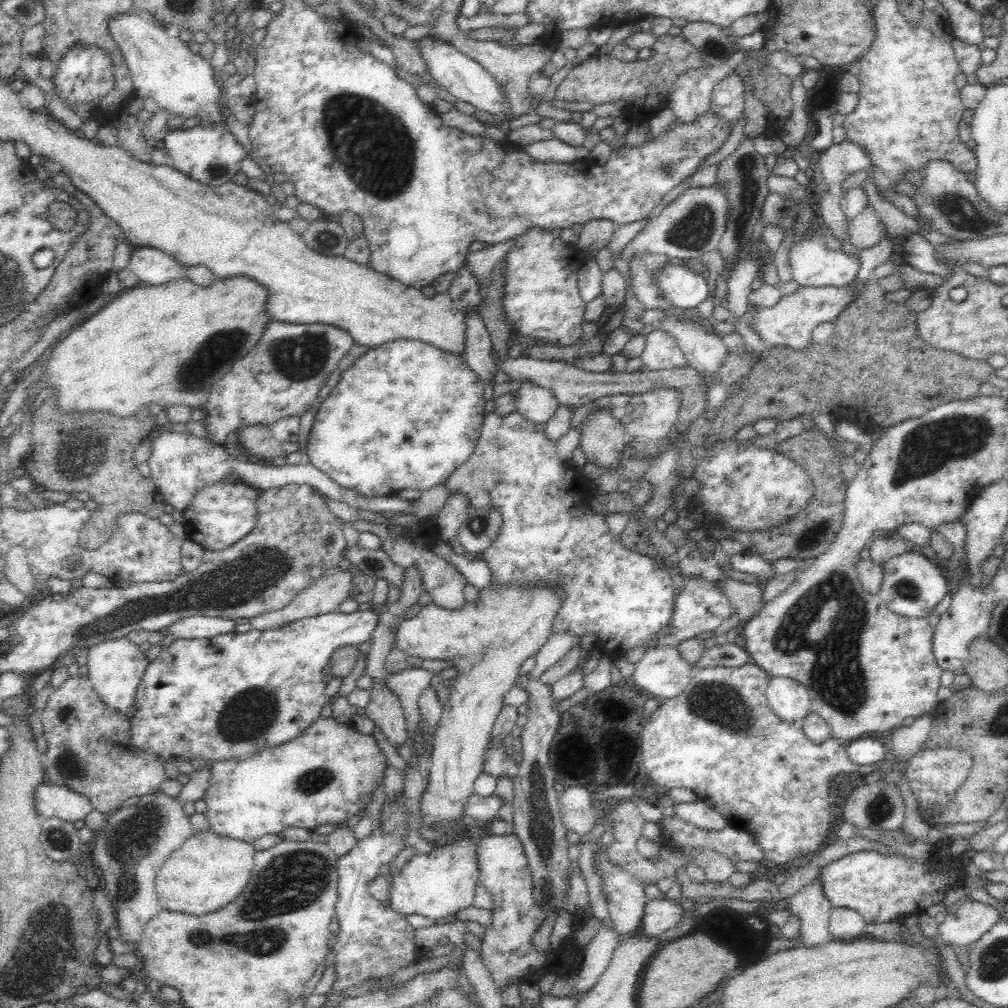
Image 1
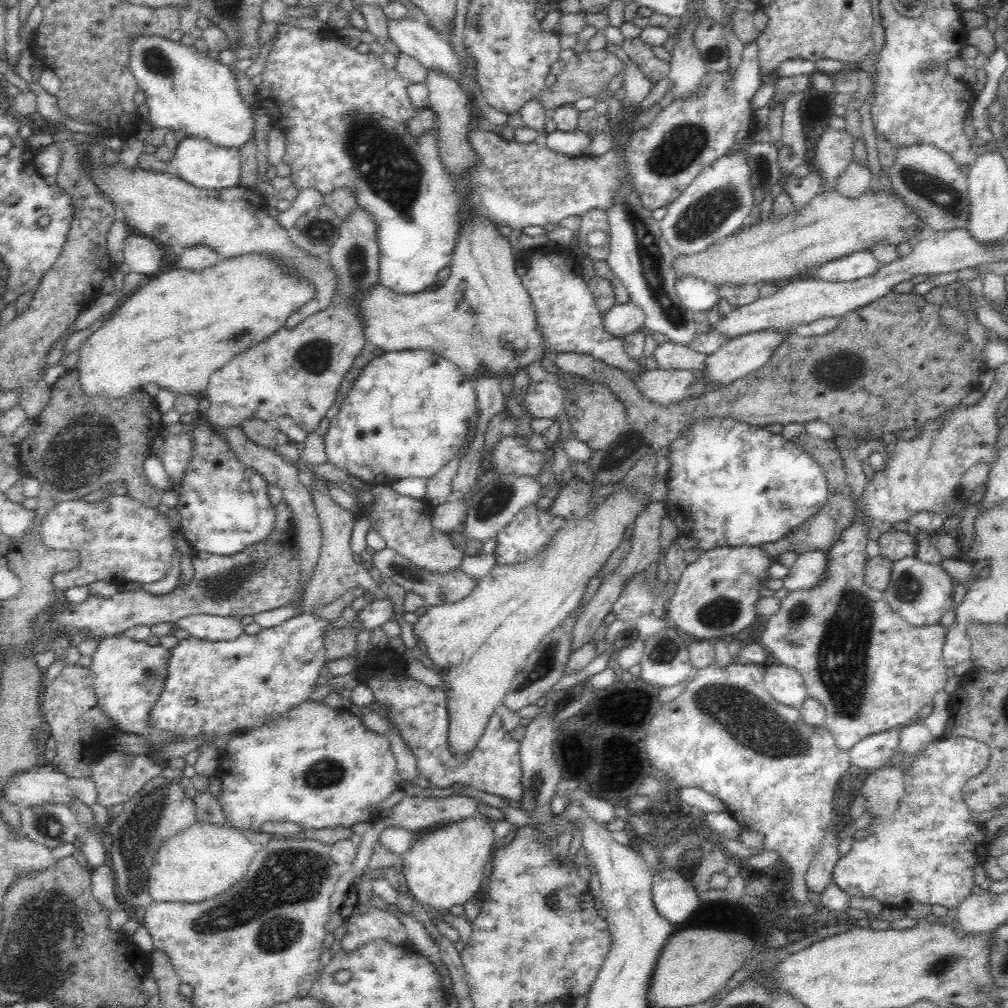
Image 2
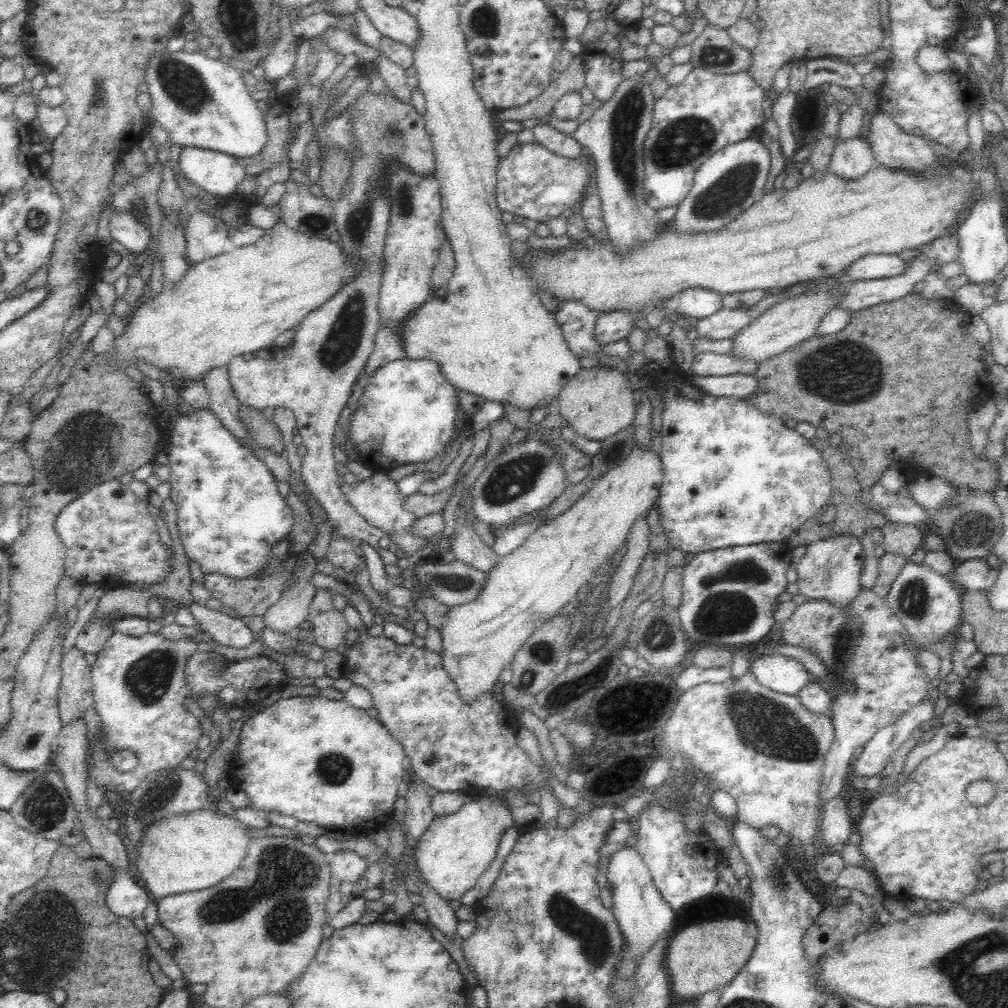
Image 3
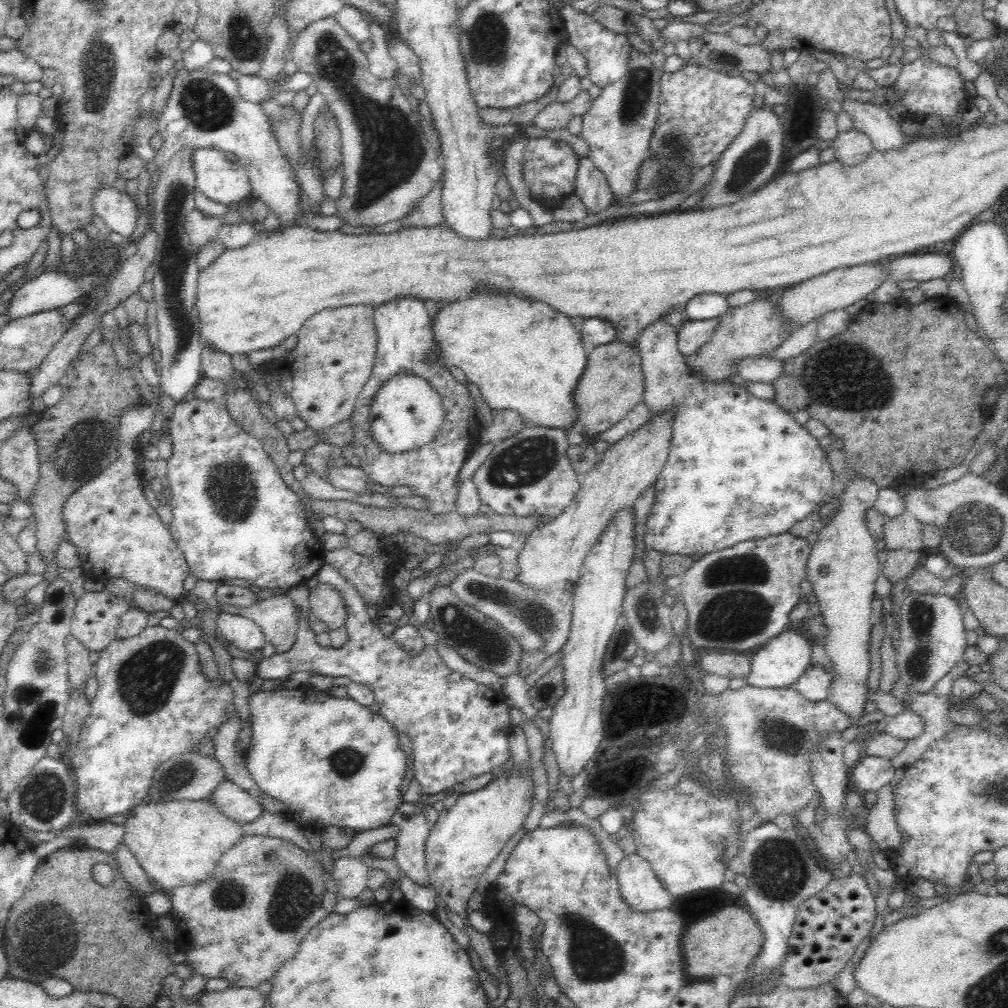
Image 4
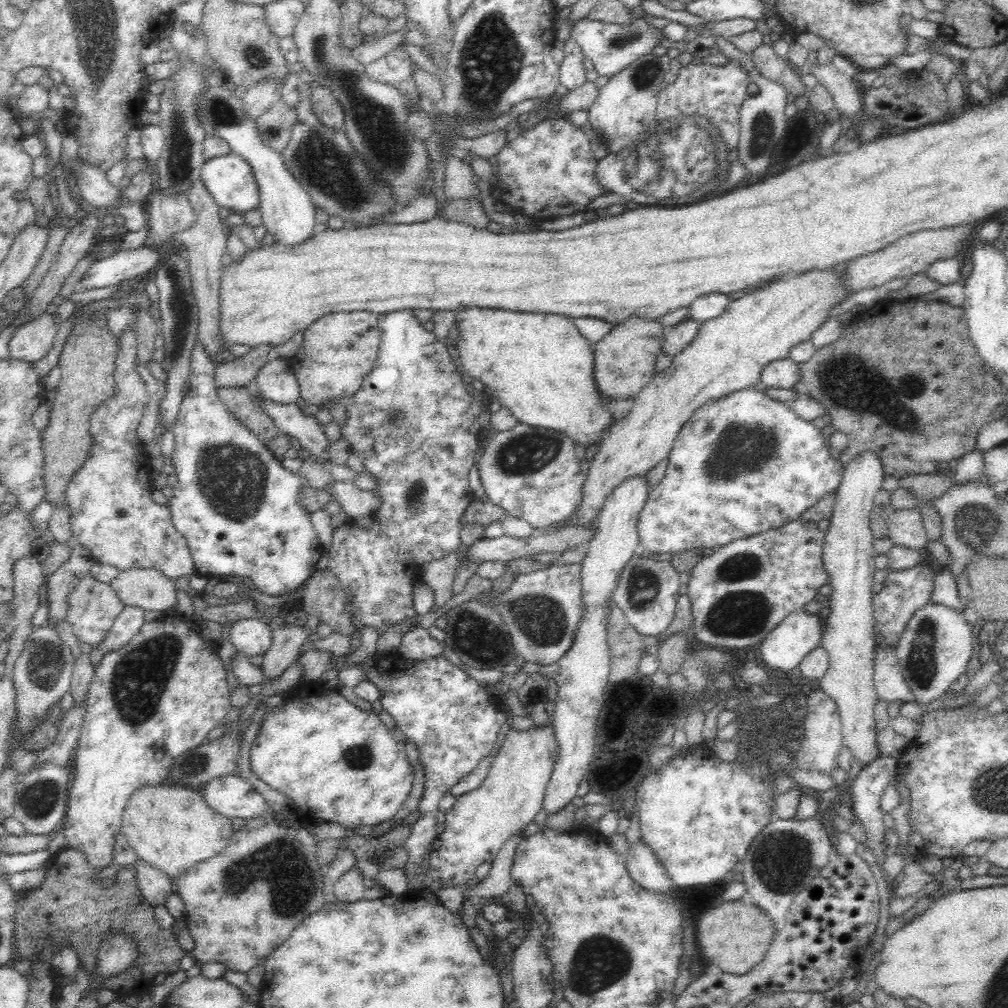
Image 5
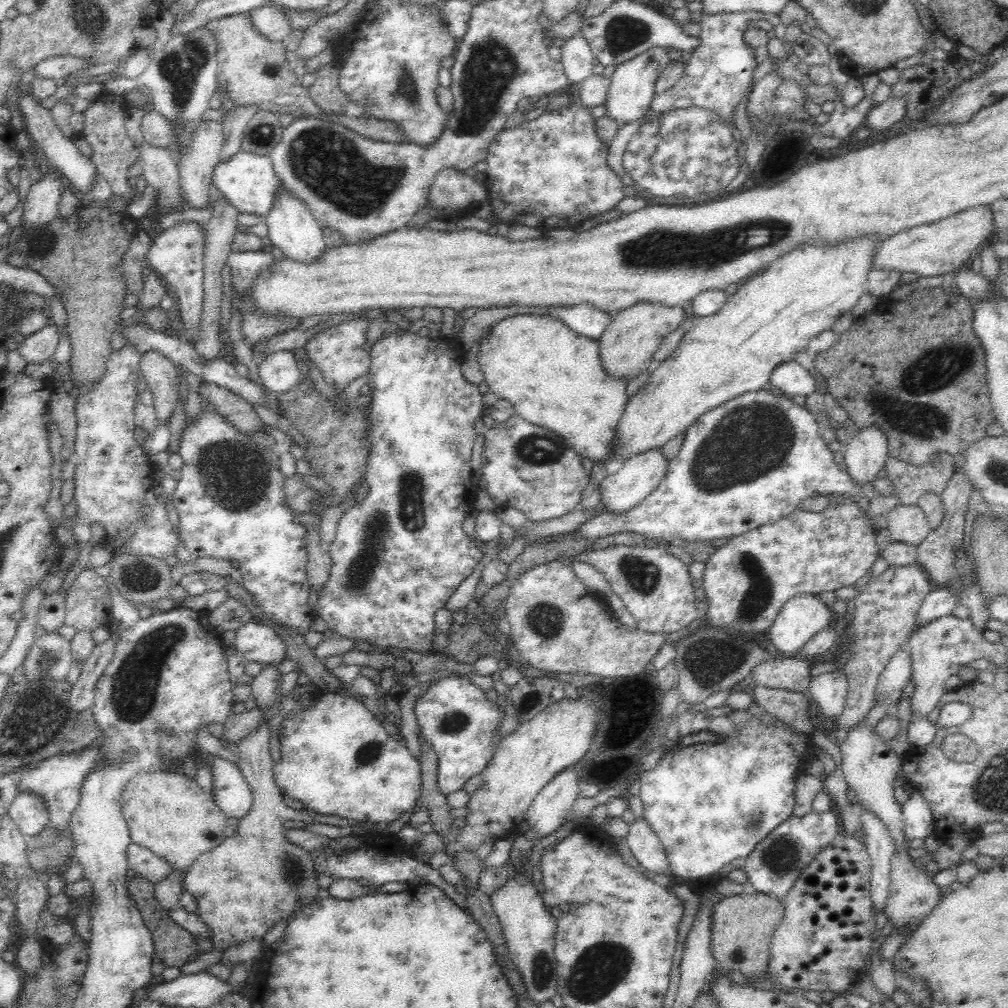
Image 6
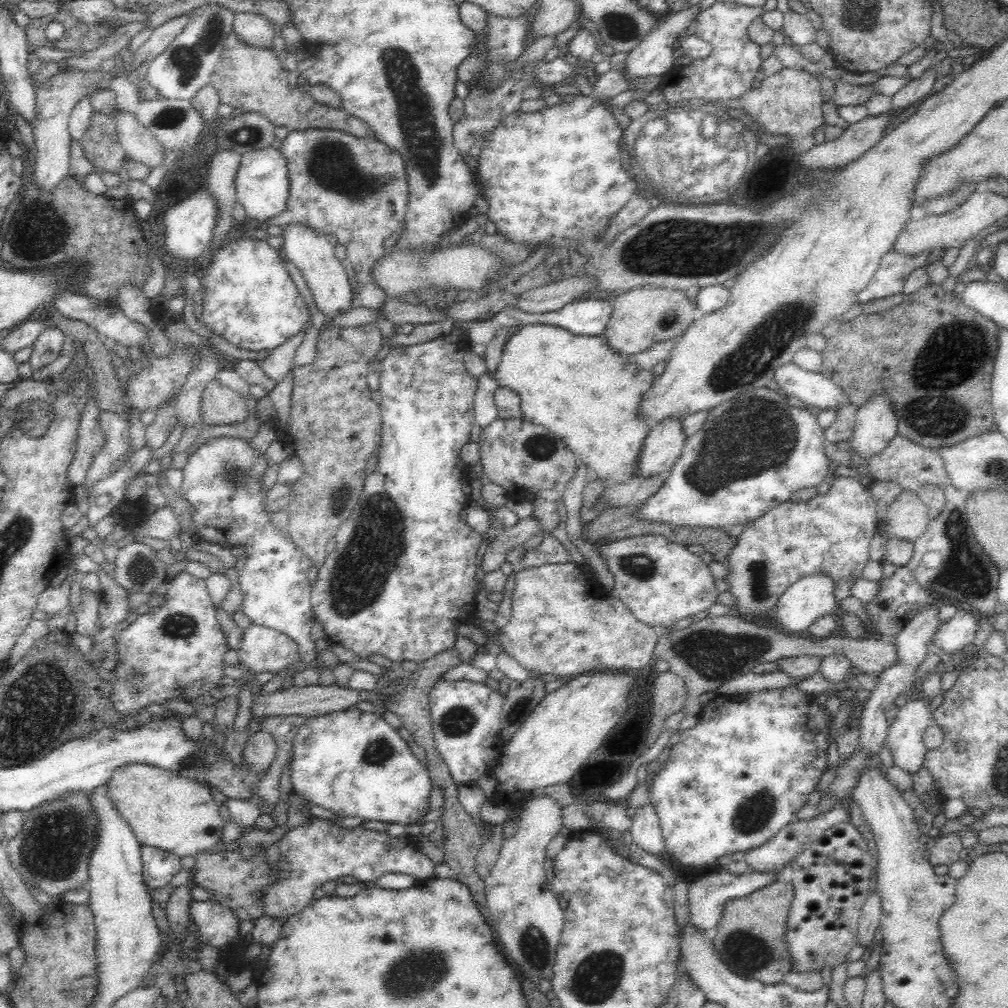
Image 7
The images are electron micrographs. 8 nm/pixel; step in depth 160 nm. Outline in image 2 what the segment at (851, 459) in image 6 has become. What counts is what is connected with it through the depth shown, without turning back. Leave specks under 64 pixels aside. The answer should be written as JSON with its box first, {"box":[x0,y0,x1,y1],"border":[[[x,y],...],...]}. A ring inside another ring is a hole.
{"box":[782,550,826,591],"border":[[[826,550],[800,553],[789,568],[788,574],[782,578],[782,588],[787,591],[812,588],[820,578],[824,578],[824,570],[826,570]]]}

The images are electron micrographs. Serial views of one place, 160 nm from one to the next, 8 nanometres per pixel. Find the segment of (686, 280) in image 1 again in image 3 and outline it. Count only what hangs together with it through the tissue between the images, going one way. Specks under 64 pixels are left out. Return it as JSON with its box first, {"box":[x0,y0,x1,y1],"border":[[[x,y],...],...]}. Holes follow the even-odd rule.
{"box":[661,286,722,319],"border":[[[688,286],[661,304],[665,312],[678,312],[681,316],[690,314],[699,319],[718,312],[722,307],[721,295],[699,286]]]}

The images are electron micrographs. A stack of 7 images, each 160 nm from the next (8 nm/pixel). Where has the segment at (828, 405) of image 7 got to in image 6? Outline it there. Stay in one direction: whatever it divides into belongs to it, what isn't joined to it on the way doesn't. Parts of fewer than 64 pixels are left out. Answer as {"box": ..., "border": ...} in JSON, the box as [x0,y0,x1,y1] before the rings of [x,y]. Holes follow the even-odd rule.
{"box":[769,360,815,398],"border":[[[794,360],[776,366],[769,382],[772,388],[782,390],[787,396],[799,394],[802,398],[812,394],[815,388],[815,381],[810,372]]]}

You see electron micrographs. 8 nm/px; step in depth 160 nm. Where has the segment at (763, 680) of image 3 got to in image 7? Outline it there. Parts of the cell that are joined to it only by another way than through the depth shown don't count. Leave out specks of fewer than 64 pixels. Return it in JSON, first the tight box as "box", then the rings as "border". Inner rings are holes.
{"box":[773,574,839,635],"border":[[[811,574],[797,580],[780,596],[773,614],[778,618],[778,626],[788,634],[806,635],[808,627],[826,614],[839,612],[834,599],[834,581],[828,575]]]}

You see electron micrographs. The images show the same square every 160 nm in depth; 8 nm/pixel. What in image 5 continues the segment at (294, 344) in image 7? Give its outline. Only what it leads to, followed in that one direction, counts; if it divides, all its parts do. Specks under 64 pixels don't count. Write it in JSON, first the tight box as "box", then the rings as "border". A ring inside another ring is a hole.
{"box":[255,358,299,406],"border":[[[273,358],[260,368],[255,379],[264,400],[278,406],[290,406],[299,398],[299,385],[287,358]]]}

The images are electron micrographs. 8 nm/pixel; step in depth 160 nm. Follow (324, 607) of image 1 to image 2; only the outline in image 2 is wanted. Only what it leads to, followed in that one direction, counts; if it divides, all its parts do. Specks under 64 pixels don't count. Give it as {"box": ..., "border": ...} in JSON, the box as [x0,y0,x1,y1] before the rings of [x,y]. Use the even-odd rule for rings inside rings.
{"box":[253,476,386,629],"border":[[[315,476],[316,490],[311,494],[315,509],[319,514],[319,523],[323,532],[321,549],[316,566],[310,574],[310,578],[306,580],[306,584],[301,587],[299,593],[290,601],[280,608],[274,610],[263,611],[253,616],[254,623],[258,624],[262,629],[272,629],[279,626],[293,616],[302,613],[312,613],[316,609],[323,608],[326,605],[338,600],[344,593],[351,588],[360,587],[372,594],[376,600],[386,599],[385,590],[370,577],[370,573],[365,567],[360,565],[360,561],[350,549],[350,532],[356,519],[356,514],[343,510],[334,500],[330,498],[327,482],[320,476]]]}

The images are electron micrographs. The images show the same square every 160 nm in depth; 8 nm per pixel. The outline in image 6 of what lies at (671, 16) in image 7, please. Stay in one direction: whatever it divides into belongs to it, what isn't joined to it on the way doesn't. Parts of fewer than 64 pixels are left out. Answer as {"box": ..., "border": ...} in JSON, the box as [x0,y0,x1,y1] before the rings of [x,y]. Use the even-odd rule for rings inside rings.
{"box":[602,47,671,127],"border":[[[652,47],[616,66],[614,73],[610,76],[606,98],[602,102],[604,116],[615,120],[619,127],[629,122],[646,121],[648,117],[654,116],[651,104],[655,98],[656,82],[671,62],[668,54],[665,47]]]}

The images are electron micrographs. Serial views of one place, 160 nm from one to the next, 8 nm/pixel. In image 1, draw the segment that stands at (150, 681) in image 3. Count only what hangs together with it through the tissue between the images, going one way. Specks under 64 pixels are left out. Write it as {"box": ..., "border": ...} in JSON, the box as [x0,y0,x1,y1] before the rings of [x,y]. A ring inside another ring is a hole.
{"box":[87,637,147,716],"border":[[[128,637],[110,639],[89,648],[87,677],[106,706],[115,709],[117,714],[123,712],[126,716],[132,716],[134,696],[136,696],[138,684],[144,676],[147,663],[145,653]]]}

